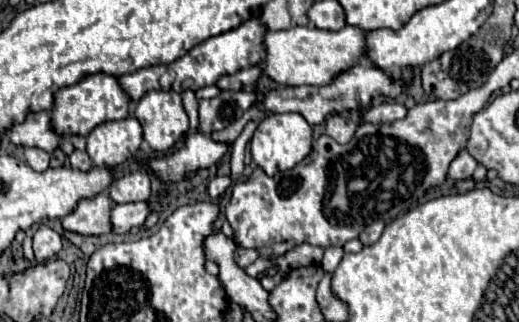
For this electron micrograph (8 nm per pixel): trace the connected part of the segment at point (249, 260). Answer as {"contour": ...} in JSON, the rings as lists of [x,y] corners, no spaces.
{"contour":[[[237,248],[235,254],[237,254],[237,264],[239,264],[241,268],[253,264],[253,262],[259,258],[259,252],[257,252],[257,250],[251,250],[251,248]]]}

